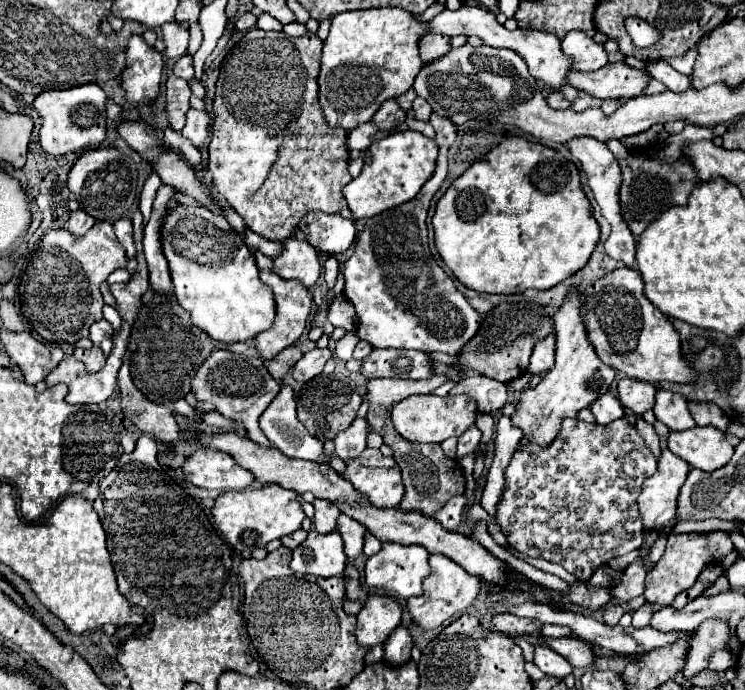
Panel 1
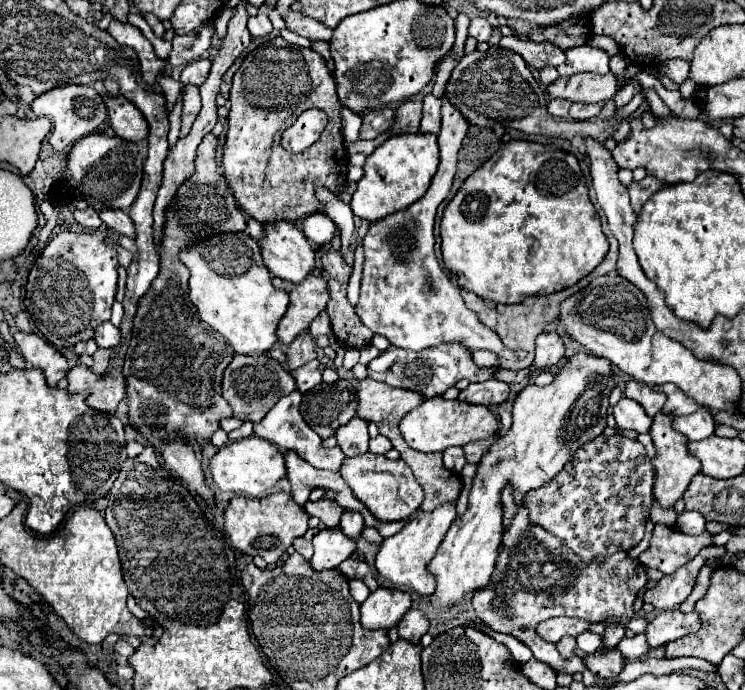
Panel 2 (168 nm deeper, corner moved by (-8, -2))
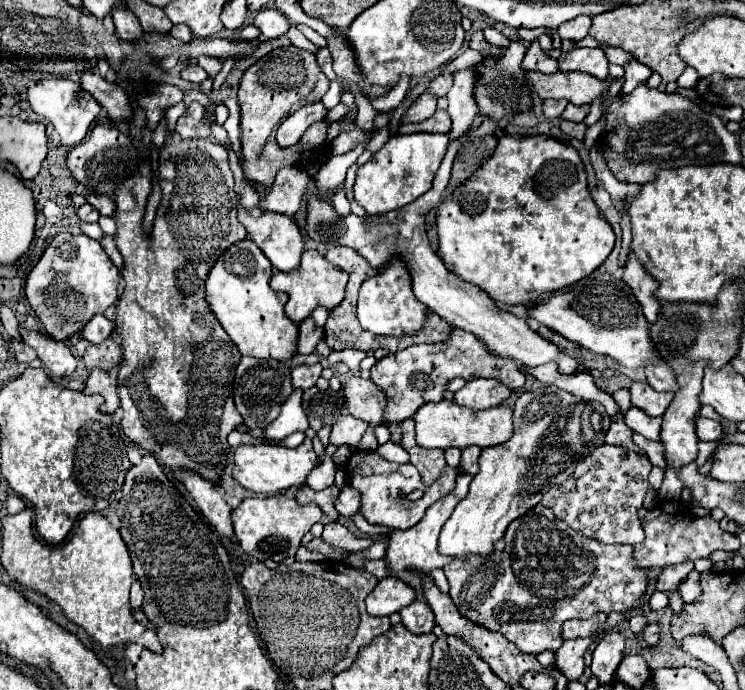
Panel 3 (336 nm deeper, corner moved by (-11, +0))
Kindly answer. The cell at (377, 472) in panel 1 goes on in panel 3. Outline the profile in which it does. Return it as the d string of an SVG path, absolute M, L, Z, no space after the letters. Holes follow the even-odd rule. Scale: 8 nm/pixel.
M356 450L350 456L346 470L350 476L350 484L362 494L362 508L360 508L362 516L370 524L382 524L384 526L384 522L388 522L388 528L400 528L400 530L406 530L406 528L418 524L420 518L424 516L426 508L432 506L436 500L440 500L442 496L446 496L454 488L454 478L456 478L454 468L446 466L442 470L442 476L434 482L434 486L426 488L420 480L418 470L412 464L388 462L378 452L362 452L362 450ZM412 490L420 490L422 496L418 500L406 498L404 492L412 492Z

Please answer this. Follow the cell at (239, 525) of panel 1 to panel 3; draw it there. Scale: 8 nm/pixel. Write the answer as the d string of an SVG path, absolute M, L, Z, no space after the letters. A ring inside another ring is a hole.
M284 494L270 496L270 498L244 498L238 508L232 510L232 522L234 522L234 536L238 544L244 548L246 554L258 558L258 560L274 560L282 562L286 558L294 558L302 536L310 532L314 522L320 522L322 510L316 504L300 506L294 498L288 498Z

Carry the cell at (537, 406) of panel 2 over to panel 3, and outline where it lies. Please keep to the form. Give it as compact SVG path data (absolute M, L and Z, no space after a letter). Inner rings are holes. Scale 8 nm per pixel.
M542 386L540 392L522 392L514 406L514 436L492 448L484 448L480 454L480 470L470 482L468 496L456 506L454 514L444 524L440 538L438 538L438 550L442 556L468 560L470 556L486 558L494 552L494 542L498 542L510 522L514 522L518 516L534 508L544 490L550 490L556 484L562 484L576 468L576 464L588 456L596 446L604 444L604 436L610 428L610 416L606 408L600 402L584 402L582 398L560 390L558 386Z

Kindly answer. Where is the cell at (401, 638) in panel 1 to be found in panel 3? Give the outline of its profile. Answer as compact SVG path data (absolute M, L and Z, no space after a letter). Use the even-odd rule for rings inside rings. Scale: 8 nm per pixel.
M412 602L410 606L400 610L402 624L412 632L412 634L426 634L434 628L434 612L426 602Z

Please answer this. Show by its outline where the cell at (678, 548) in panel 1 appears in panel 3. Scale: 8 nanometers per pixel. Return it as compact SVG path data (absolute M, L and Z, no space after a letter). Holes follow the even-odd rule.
M682 562L682 564L676 564L676 566L666 566L662 570L662 574L658 576L656 588L664 590L664 592L678 592L680 584L684 582L684 578L692 570L694 570L694 562Z

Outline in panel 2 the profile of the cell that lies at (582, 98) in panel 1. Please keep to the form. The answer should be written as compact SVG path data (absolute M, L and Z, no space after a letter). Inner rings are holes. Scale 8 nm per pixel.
M577 102L569 110L569 118L573 118L573 120L589 120L589 118L599 116L601 108L603 108L603 102L597 102L597 104L581 104L581 102Z

